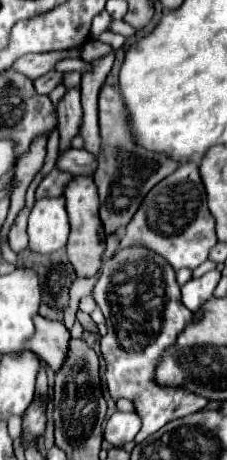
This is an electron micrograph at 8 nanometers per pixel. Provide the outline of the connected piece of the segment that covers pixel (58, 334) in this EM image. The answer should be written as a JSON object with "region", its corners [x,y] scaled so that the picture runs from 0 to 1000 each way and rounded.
{"region":[[[150,687],[150,730],[115,743],[123,761],[185,774],[185,783],[256,804],[291,778],[308,722],[256,696],[211,696],[194,687]]]}

